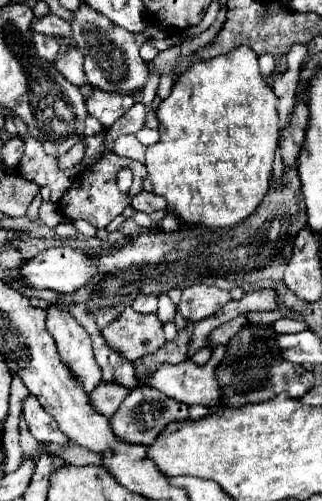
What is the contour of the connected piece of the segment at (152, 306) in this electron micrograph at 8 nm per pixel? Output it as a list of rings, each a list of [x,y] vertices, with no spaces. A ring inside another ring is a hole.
[[[140,294],[138,298],[132,300],[132,308],[136,312],[156,312],[156,306],[158,306],[158,300],[156,300],[156,294]]]

